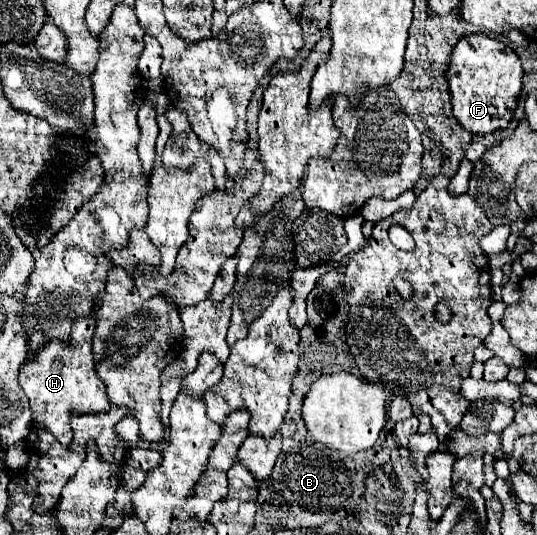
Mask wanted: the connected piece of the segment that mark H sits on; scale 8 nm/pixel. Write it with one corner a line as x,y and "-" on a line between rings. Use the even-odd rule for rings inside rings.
94,308
88,316
76,318
70,330
70,342
50,340
44,344
38,354
20,368
20,386
30,398
32,420
40,428
50,430
60,444
70,444
72,428
70,418
72,414
90,414
90,412
104,412
110,408
106,396
106,384
100,380
96,372
96,362
92,358
92,336
96,328
96,314

